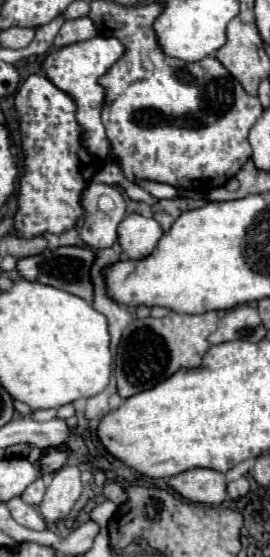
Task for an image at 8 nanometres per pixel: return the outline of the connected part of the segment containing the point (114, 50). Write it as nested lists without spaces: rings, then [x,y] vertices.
[[[94,38],[94,40],[86,40],[86,42],[78,42],[78,44],[70,44],[66,48],[54,50],[52,54],[46,56],[42,68],[46,72],[46,76],[50,76],[50,80],[54,80],[54,84],[58,84],[58,88],[62,88],[64,92],[70,92],[70,96],[74,96],[74,100],[78,100],[78,122],[82,124],[82,132],[84,132],[84,140],[86,140],[86,148],[90,148],[90,152],[94,152],[94,156],[98,158],[106,158],[110,144],[100,120],[100,112],[102,112],[102,104],[104,104],[104,88],[98,84],[100,76],[104,76],[122,56],[124,56],[126,48],[118,38]]]

